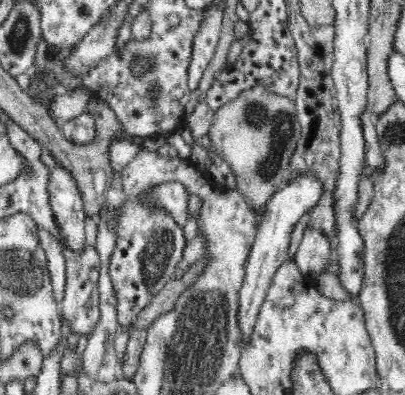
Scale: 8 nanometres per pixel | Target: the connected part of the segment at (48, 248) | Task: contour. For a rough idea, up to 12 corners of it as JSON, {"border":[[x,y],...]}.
{"border":[[43,228],[40,246],[50,267],[58,311],[63,310],[66,284],[65,248]]}

